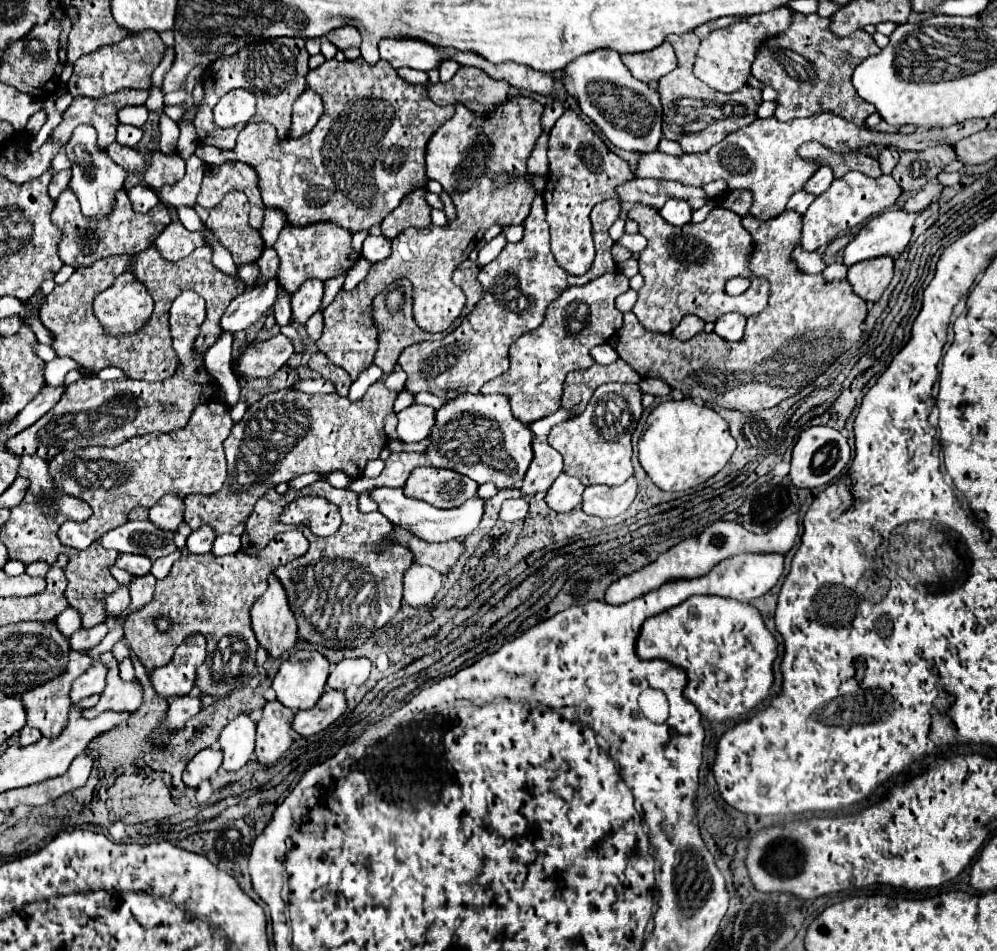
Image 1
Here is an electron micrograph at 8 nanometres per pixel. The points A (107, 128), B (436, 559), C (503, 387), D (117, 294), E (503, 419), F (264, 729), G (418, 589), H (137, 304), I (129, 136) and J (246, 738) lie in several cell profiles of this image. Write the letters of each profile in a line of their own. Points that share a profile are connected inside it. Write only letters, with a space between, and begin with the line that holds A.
A
B
C
D H
E
F
G
I
J

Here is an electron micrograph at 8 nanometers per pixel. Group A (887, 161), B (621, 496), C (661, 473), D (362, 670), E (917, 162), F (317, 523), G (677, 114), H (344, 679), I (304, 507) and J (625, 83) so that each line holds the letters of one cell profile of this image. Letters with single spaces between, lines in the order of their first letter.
A
B
C
D H
E
F I
G
J

